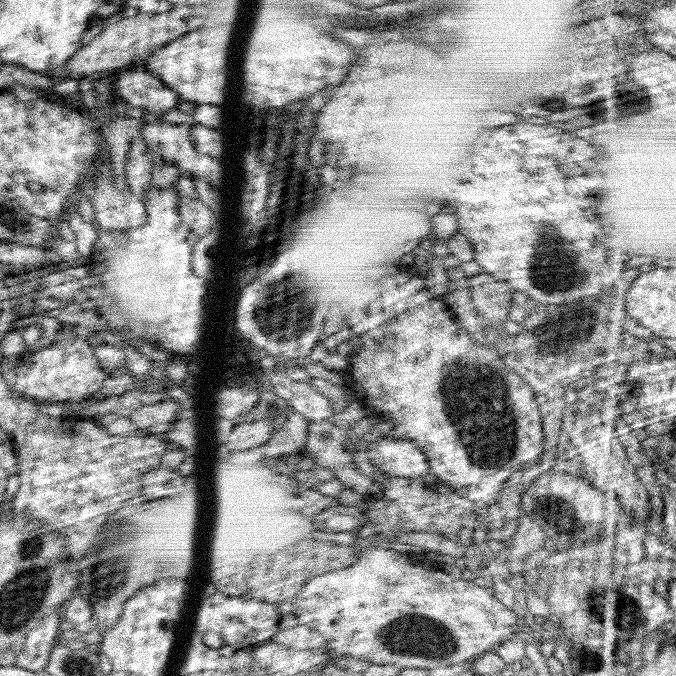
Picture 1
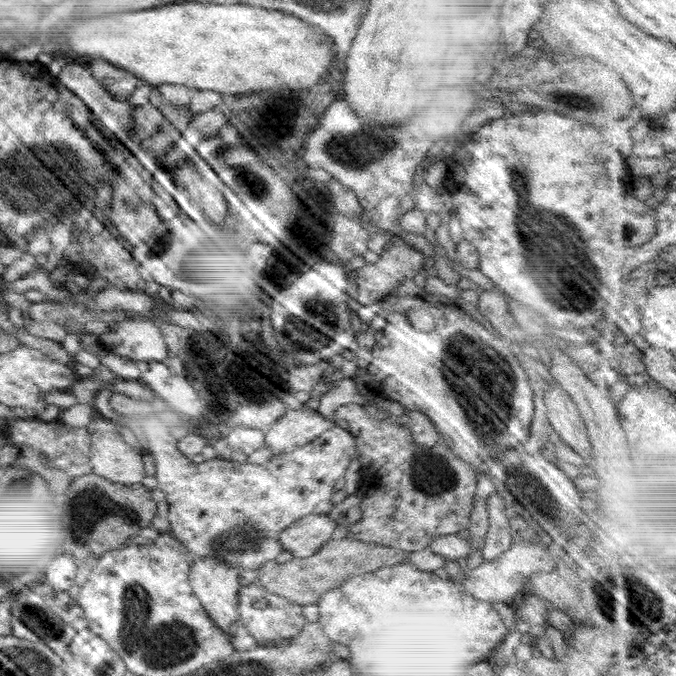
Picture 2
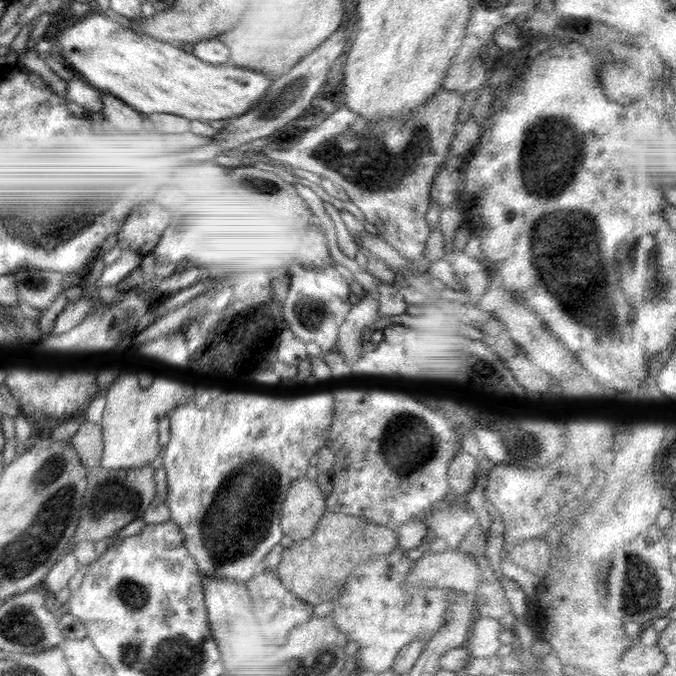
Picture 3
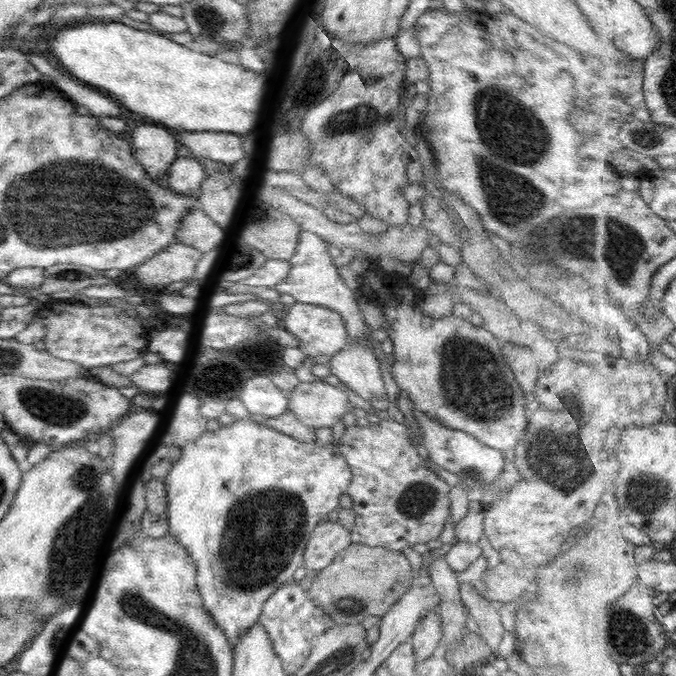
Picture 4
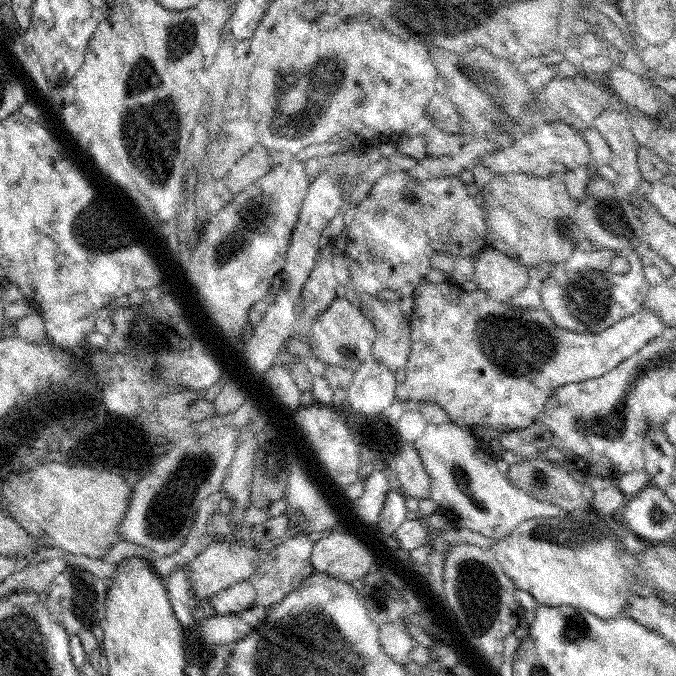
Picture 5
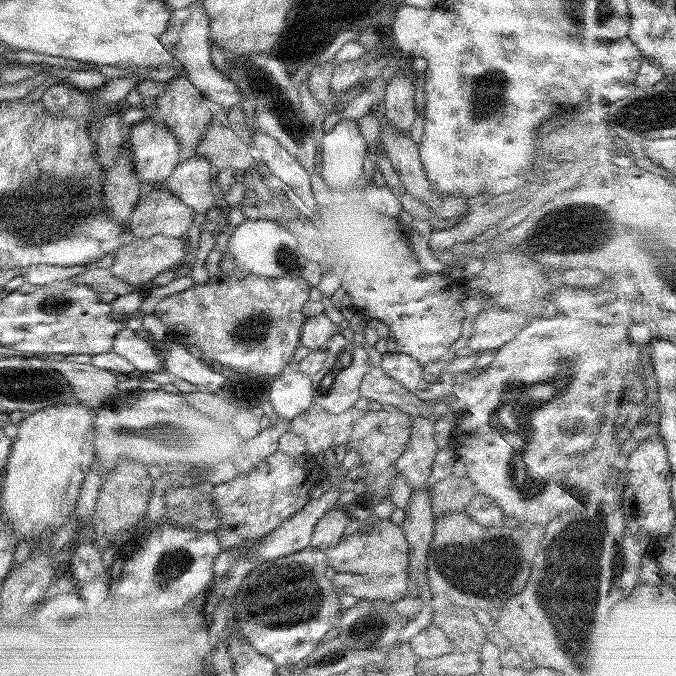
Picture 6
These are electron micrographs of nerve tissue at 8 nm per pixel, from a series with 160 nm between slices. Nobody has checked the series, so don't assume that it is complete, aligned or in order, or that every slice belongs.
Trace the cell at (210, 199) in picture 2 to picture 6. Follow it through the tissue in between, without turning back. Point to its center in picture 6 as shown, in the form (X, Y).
(183, 108)

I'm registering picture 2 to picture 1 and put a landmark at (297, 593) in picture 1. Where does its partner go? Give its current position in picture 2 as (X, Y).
(313, 599)

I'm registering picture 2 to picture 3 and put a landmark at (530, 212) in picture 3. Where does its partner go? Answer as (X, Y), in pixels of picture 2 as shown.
(509, 195)

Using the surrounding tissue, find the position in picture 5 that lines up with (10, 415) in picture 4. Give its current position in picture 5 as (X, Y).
(506, 634)

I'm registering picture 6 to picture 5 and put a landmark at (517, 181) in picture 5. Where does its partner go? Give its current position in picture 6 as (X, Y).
(400, 561)

